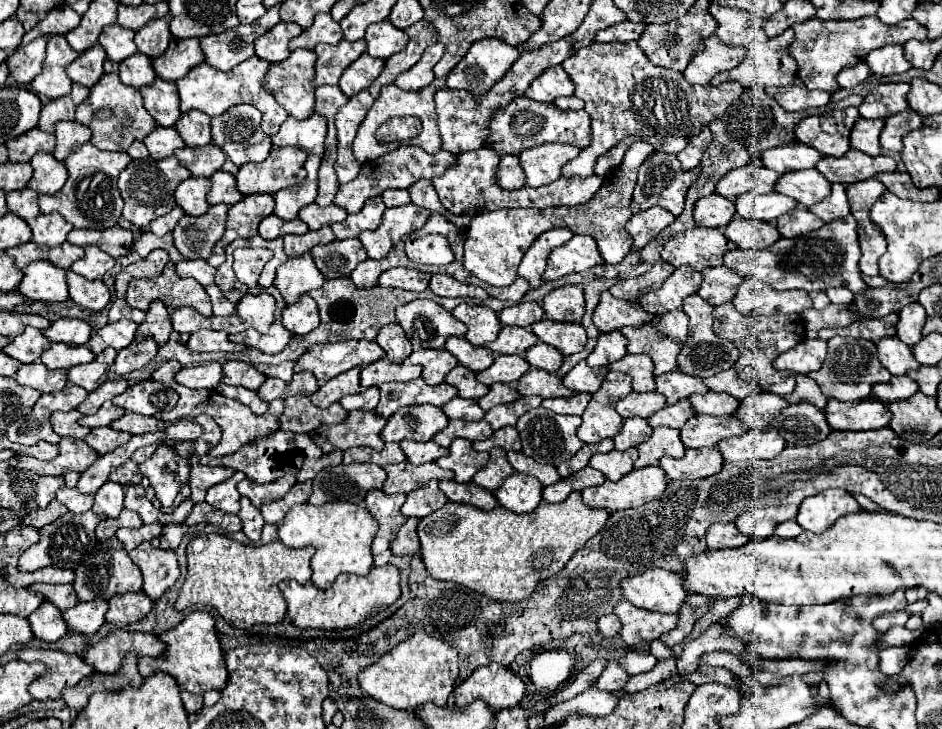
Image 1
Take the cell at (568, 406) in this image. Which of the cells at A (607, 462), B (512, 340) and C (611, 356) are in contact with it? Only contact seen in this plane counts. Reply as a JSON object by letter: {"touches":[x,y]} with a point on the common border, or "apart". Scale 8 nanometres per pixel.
{"A":"apart","B":"apart","C":"apart"}

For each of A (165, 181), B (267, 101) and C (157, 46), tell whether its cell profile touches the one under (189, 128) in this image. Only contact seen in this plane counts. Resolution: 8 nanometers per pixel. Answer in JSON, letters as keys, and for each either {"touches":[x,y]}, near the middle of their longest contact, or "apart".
{"A":"apart","B":{"touches":[198,110]},"C":"apart"}

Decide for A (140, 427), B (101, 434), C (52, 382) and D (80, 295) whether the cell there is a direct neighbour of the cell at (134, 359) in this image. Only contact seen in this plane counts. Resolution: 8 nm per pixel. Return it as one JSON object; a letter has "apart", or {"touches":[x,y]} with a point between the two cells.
{"A":"apart","B":"apart","C":"apart","D":"apart"}

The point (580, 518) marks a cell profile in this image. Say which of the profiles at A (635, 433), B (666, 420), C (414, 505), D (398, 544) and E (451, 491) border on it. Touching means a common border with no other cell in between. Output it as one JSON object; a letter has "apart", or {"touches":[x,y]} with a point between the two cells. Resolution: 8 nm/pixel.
{"A":"apart","B":"apart","C":{"touches":[435,510]},"D":{"touches":[418,536]},"E":{"touches":[472,505]}}

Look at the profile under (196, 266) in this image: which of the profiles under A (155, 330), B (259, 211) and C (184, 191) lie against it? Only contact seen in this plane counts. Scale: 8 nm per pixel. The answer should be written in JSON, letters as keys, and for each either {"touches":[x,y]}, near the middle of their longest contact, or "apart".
{"A":"apart","B":{"touches":[210,264]},"C":"apart"}

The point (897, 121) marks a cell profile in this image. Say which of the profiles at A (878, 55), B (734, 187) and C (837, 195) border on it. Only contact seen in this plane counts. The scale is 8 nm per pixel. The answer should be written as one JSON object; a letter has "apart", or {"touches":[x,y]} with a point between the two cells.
{"A":"apart","B":"apart","C":"apart"}

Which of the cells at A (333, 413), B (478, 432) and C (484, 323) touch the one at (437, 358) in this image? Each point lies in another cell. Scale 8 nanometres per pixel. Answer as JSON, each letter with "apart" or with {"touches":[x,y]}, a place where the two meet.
{"A":"apart","B":"apart","C":"apart"}

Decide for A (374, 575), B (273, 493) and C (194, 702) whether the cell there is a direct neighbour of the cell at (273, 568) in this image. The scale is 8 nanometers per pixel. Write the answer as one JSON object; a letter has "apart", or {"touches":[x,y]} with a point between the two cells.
{"A":{"touches":[282,593]},"B":"apart","C":"apart"}

